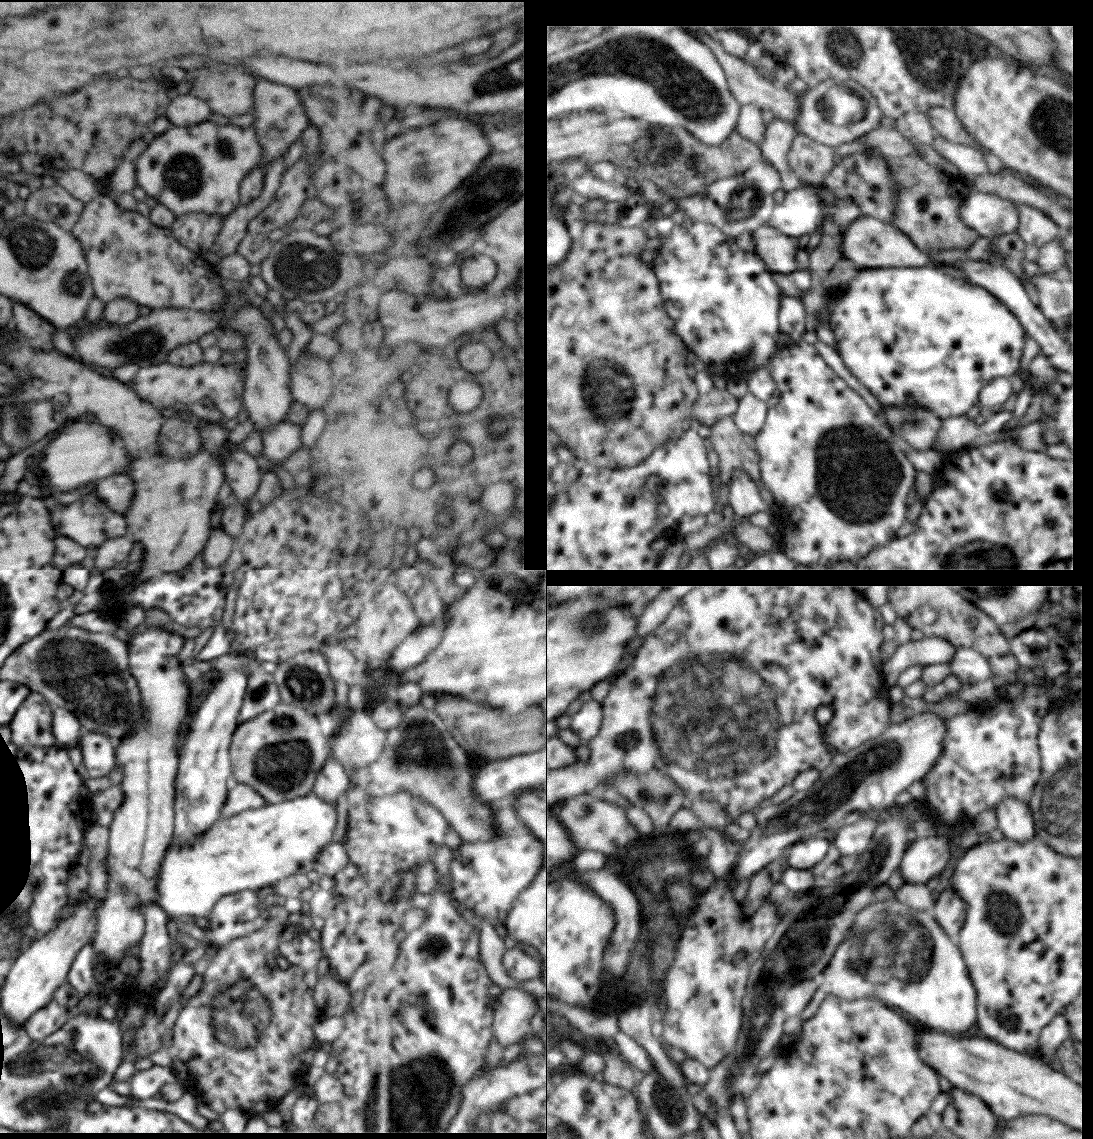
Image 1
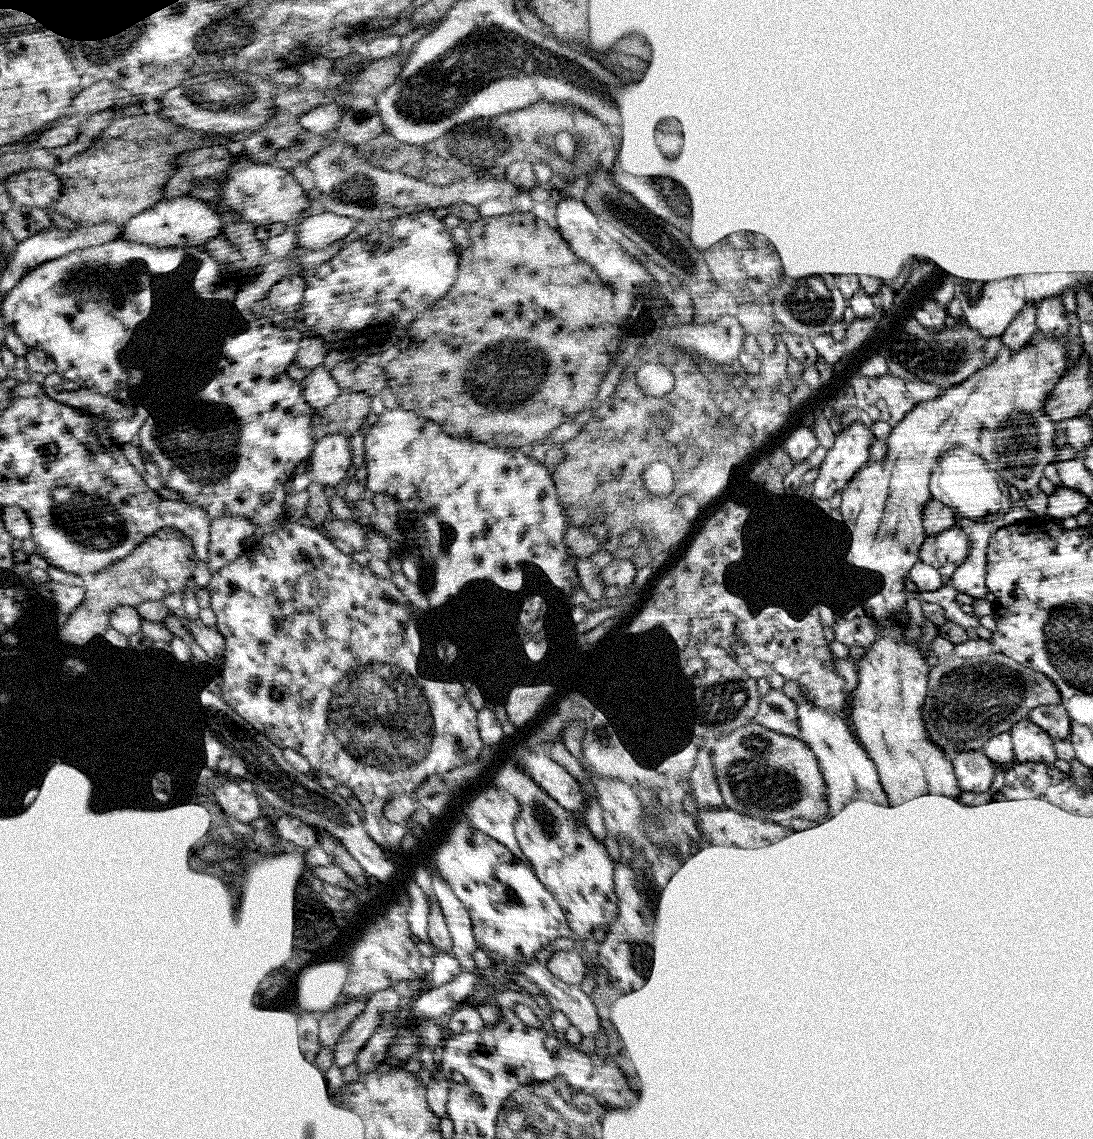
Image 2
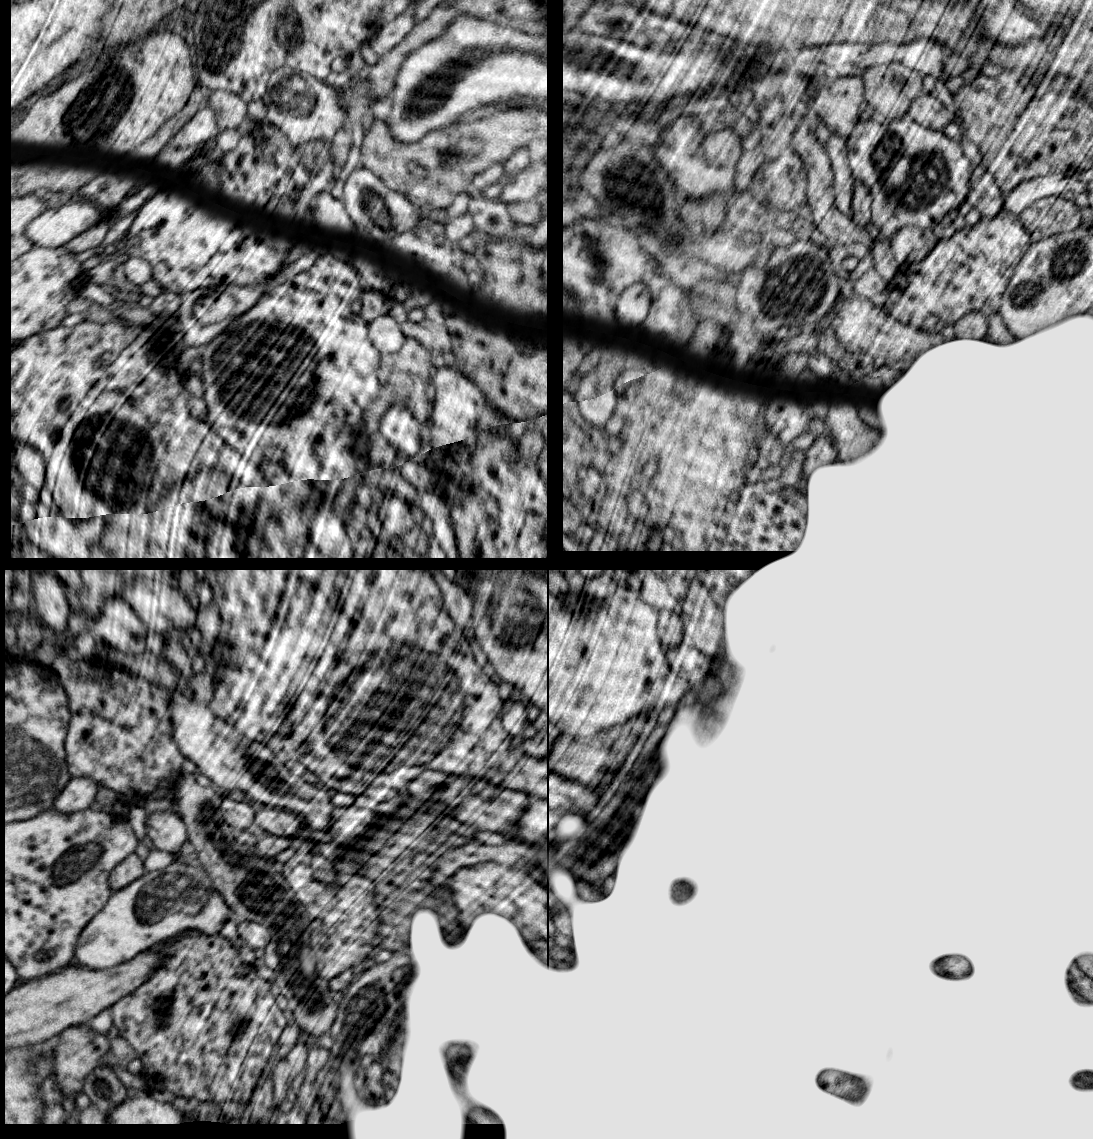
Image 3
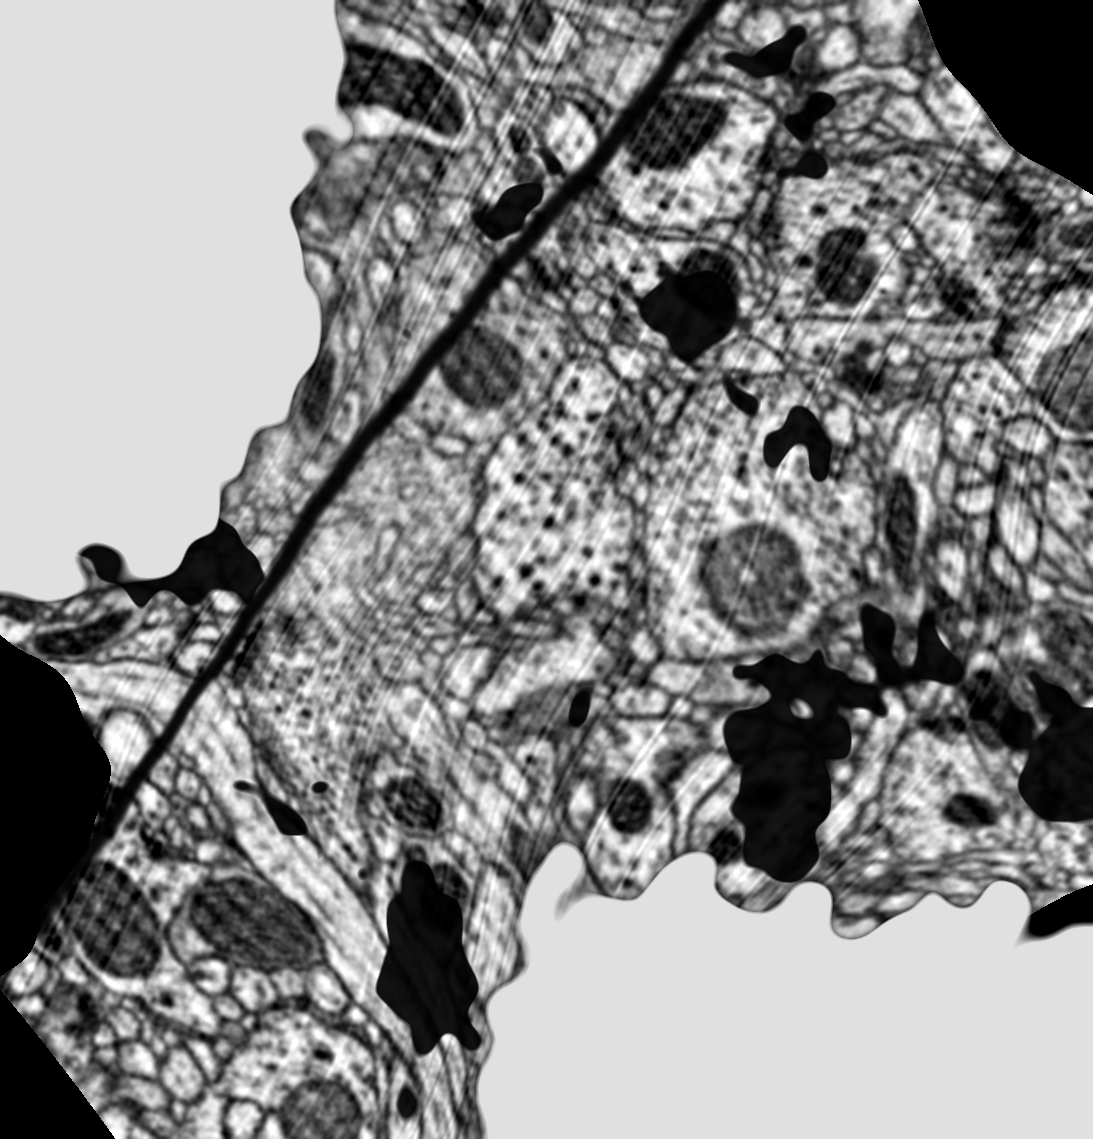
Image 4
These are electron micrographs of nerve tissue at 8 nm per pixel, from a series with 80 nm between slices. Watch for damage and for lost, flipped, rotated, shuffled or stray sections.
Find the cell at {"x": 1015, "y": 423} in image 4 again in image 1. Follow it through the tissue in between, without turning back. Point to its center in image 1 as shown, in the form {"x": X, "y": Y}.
{"x": 1016, "y": 820}

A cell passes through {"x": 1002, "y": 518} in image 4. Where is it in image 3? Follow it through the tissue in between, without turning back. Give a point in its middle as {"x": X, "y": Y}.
{"x": 166, "y": 831}

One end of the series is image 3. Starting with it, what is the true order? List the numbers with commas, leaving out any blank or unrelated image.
3, 1, 2, 4

